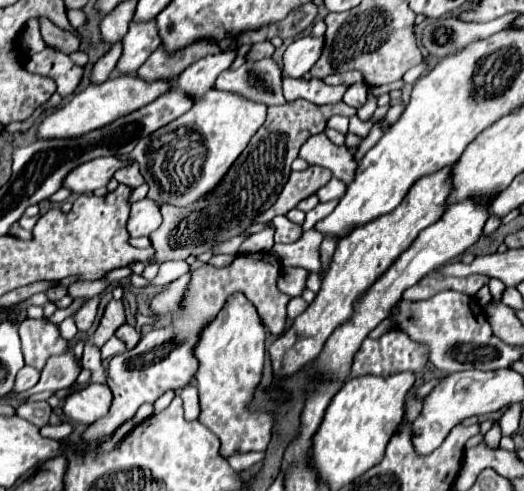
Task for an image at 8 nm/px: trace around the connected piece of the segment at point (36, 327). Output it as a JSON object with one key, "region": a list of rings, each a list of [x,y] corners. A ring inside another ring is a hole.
{"region":[[[26,319],[20,323],[20,339],[26,365],[36,369],[44,367],[44,361],[52,355],[64,353],[68,343],[60,337],[58,327],[46,319]]]}

